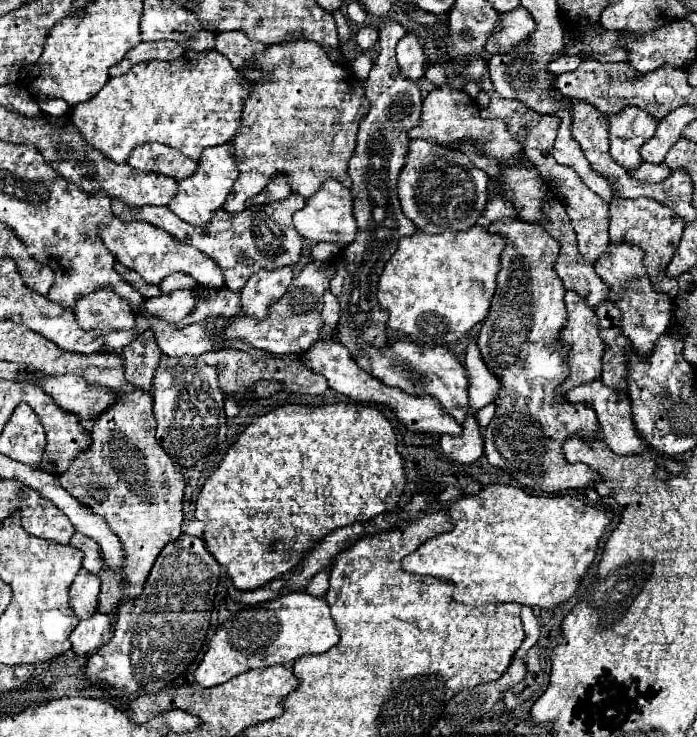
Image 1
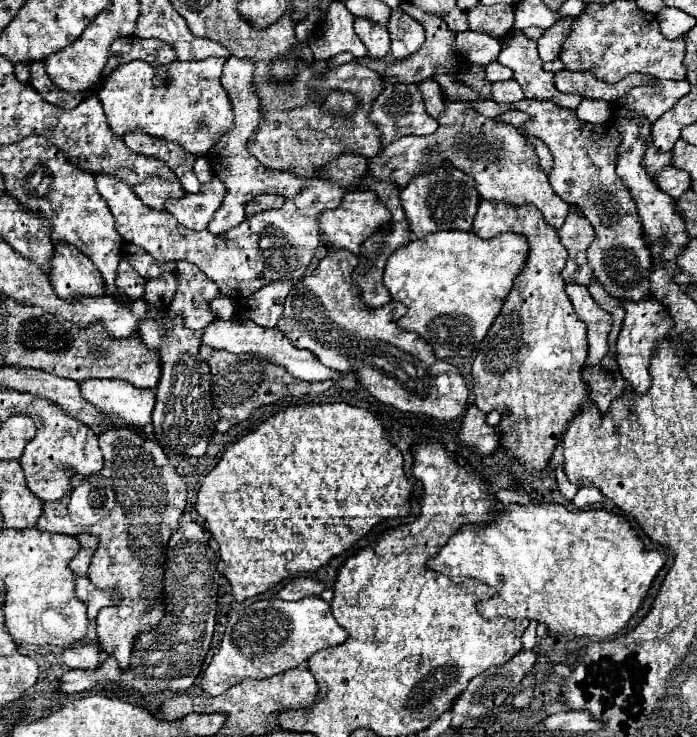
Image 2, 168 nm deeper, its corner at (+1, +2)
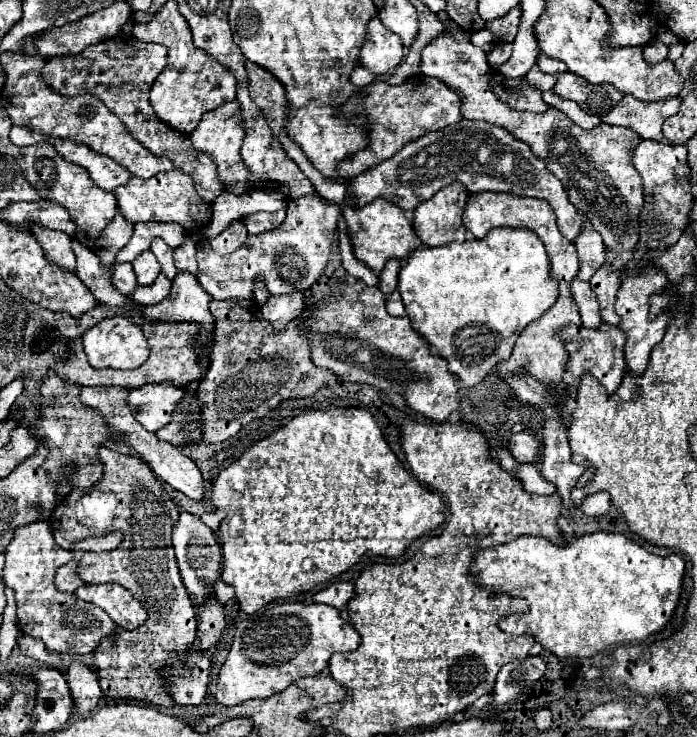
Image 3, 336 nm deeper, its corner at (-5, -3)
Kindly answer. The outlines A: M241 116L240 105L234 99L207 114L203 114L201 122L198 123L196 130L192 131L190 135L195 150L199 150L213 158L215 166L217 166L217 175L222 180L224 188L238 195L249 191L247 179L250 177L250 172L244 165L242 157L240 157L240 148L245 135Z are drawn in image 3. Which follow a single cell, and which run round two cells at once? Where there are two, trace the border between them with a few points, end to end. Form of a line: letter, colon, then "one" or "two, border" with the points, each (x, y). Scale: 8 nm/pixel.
A: one

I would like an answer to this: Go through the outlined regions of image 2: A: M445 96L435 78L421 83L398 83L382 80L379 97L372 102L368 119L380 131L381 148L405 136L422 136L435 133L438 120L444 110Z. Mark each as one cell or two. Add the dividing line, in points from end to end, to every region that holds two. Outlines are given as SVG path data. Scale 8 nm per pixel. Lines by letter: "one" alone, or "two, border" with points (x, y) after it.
A: two, border (418, 84), (425, 110), (436, 118)

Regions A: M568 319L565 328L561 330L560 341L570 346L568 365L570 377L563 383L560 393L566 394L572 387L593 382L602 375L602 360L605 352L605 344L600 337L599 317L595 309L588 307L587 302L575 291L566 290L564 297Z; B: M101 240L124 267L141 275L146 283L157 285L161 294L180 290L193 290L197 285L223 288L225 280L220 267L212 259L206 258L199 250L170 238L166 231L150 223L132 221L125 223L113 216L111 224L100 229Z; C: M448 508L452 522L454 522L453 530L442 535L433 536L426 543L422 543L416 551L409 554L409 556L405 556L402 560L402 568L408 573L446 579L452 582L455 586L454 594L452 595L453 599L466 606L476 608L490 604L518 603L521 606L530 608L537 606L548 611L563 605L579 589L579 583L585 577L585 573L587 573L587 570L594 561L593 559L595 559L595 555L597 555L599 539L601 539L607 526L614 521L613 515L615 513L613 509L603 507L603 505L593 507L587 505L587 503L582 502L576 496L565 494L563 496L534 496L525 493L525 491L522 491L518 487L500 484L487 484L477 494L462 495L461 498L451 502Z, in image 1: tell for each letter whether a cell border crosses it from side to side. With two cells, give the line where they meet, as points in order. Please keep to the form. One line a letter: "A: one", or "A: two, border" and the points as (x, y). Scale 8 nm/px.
A: one
B: two, border (198, 284), (188, 274), (175, 271), (168, 274), (157, 285)
C: one

